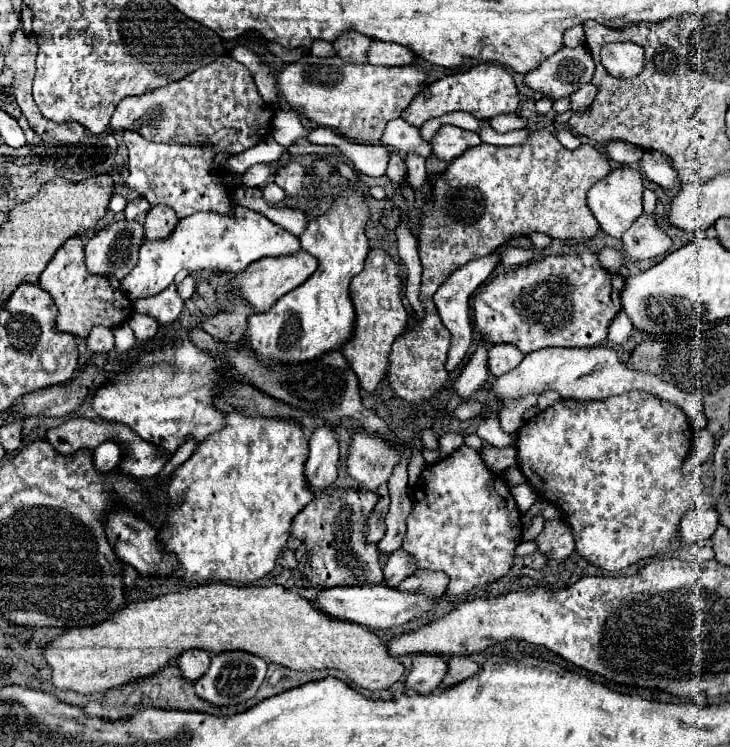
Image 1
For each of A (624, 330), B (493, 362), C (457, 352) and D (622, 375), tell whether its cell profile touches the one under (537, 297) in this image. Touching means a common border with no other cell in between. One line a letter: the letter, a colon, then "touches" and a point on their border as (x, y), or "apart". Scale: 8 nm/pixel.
A: touches (609, 325)
B: touches (511, 344)
C: touches (470, 307)
D: touches (566, 347)

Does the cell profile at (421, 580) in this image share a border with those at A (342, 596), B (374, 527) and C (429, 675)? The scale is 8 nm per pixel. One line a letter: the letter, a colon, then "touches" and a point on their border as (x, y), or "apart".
A: touches (416, 592)
B: apart
C: apart

